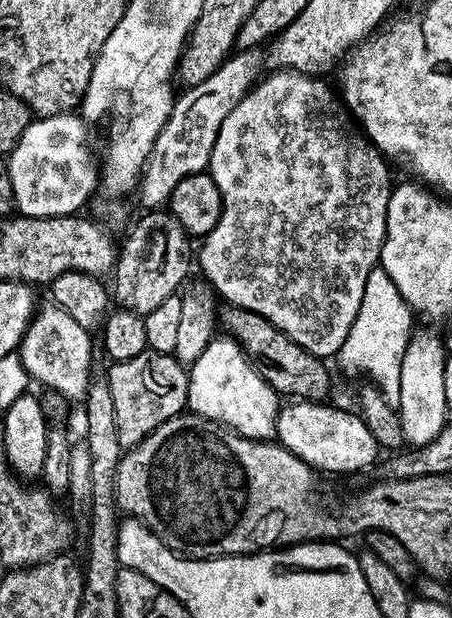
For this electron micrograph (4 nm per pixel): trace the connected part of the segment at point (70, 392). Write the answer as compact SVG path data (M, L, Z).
M54 302L40 303L31 324L25 330L23 341L18 346L17 354L25 366L28 377L55 392L60 392L69 400L86 401L87 388L91 384L91 339L92 333L87 332L61 310Z

